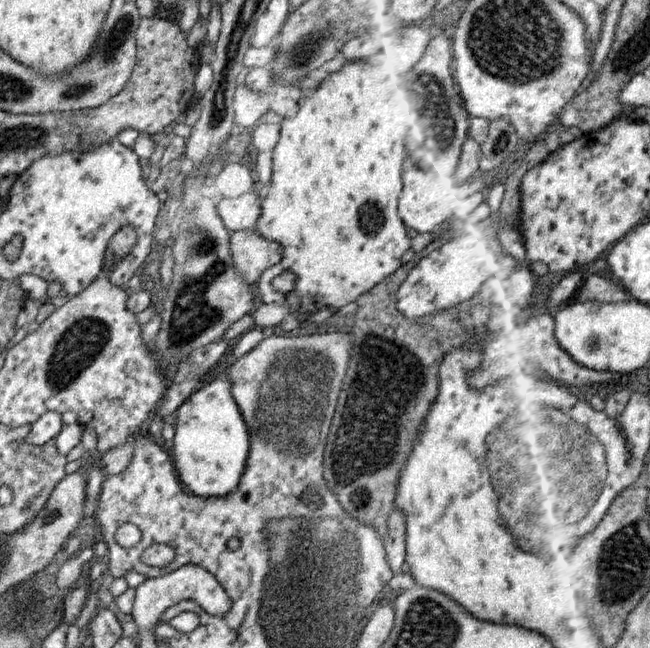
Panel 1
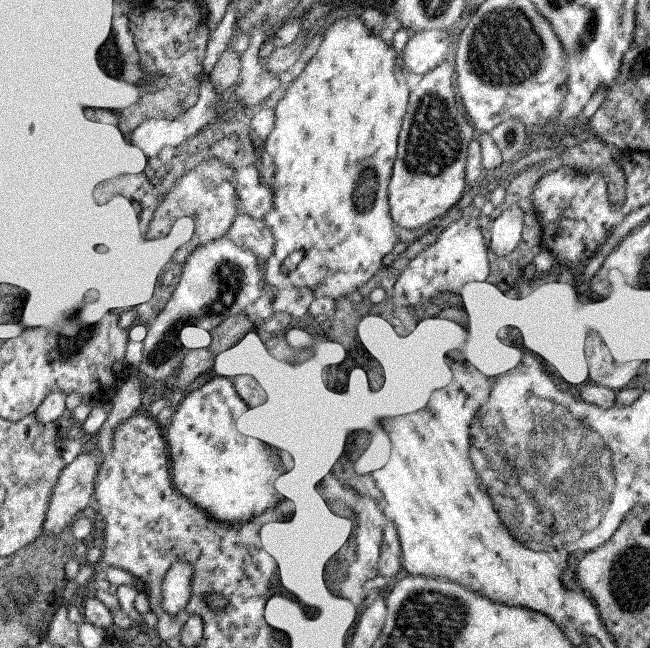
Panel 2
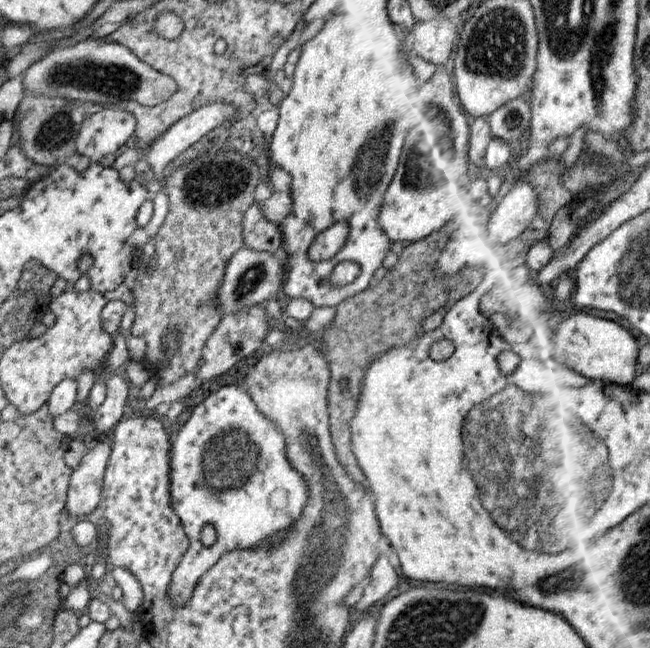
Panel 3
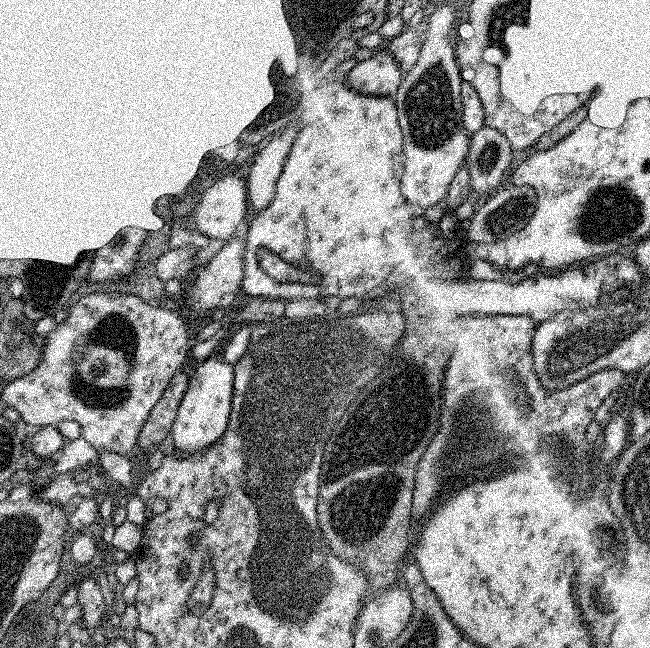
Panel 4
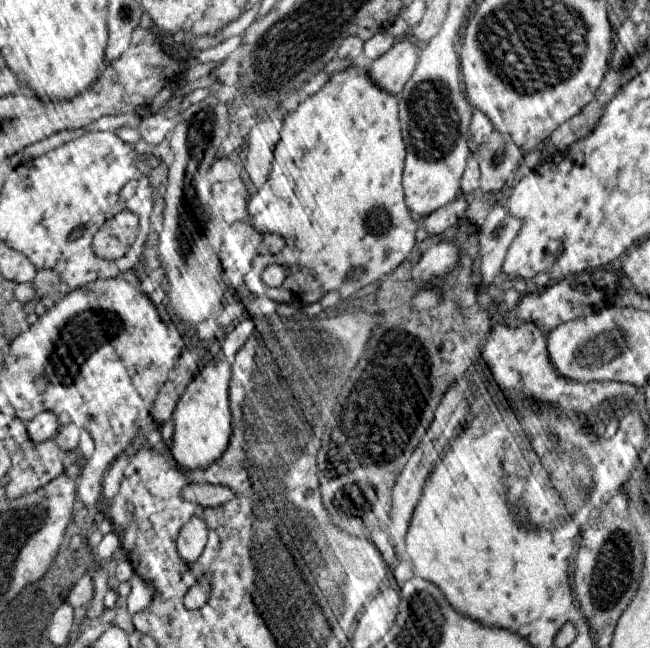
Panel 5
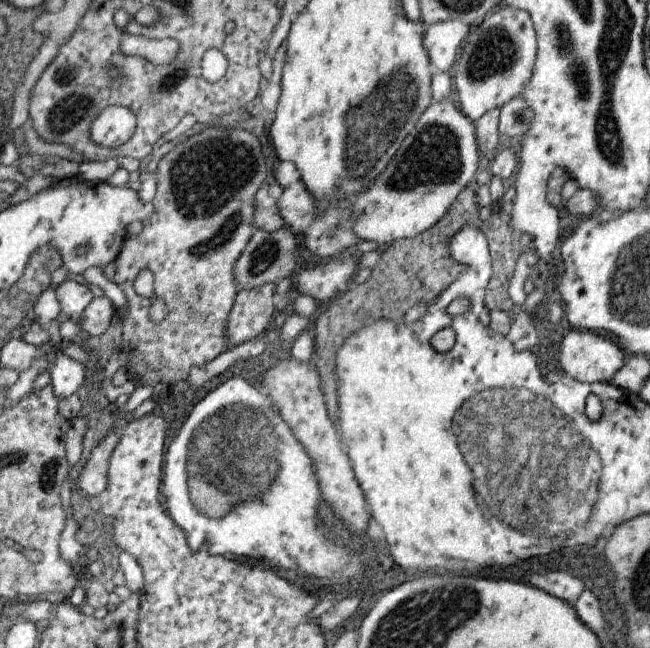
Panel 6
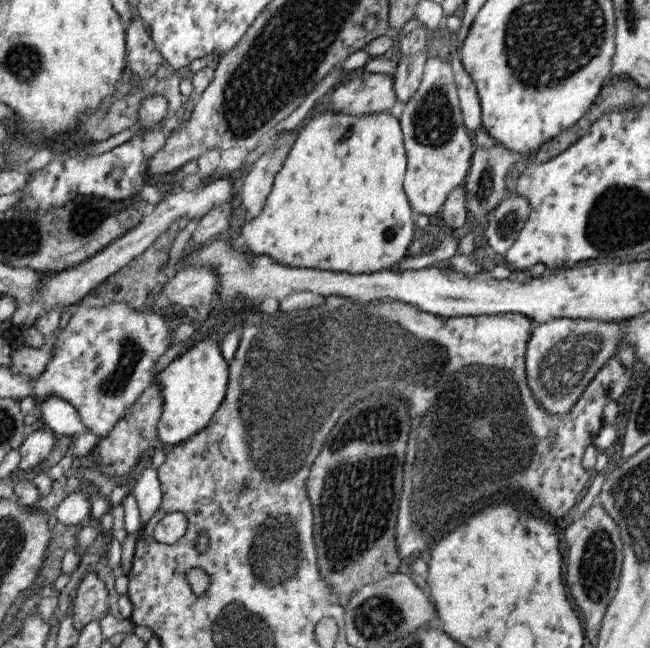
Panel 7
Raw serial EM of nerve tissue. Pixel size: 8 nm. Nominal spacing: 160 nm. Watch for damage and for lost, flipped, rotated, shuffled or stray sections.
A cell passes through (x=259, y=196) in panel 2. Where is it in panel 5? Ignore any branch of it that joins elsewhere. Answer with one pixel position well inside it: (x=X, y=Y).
(x=228, y=201)

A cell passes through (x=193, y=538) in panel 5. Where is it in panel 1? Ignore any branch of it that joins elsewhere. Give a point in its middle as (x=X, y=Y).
(x=155, y=595)

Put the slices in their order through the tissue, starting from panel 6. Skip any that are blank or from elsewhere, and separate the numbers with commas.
6, 3, 2, 1, 5, 4, 7

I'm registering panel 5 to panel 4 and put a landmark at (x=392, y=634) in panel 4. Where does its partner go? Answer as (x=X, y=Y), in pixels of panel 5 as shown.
(x=388, y=627)

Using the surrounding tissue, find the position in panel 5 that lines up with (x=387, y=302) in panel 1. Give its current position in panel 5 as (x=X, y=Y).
(x=384, y=293)

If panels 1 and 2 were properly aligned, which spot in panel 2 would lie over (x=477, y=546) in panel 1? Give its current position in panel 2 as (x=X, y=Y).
(x=474, y=537)

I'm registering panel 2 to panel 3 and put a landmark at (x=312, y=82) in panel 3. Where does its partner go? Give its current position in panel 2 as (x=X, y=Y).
(x=309, y=75)

